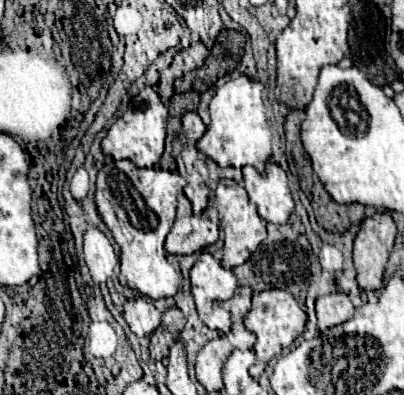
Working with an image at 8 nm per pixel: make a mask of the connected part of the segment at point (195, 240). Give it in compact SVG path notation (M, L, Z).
M178 196L178 214L176 222L165 240L165 250L170 254L194 254L218 240L218 226L206 218L192 214L190 200Z

